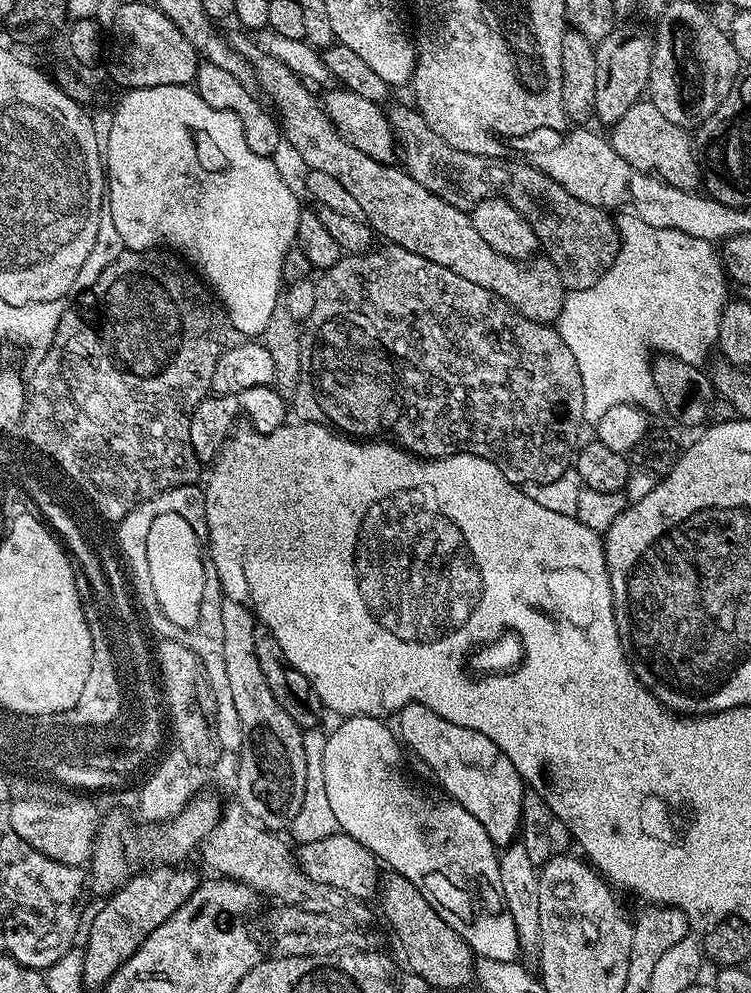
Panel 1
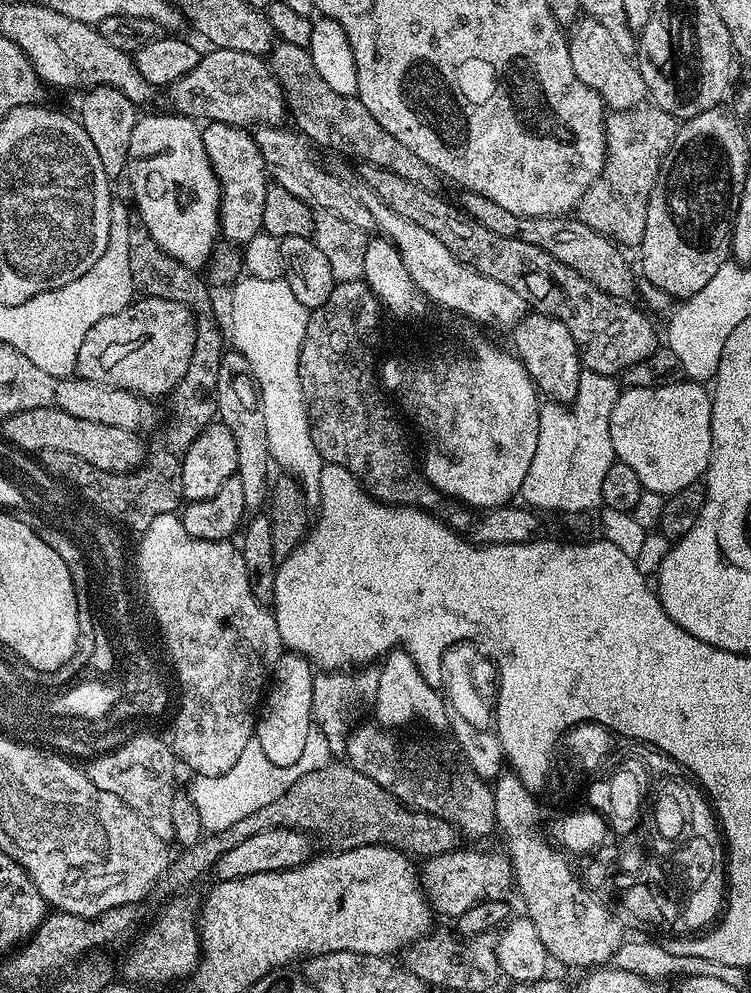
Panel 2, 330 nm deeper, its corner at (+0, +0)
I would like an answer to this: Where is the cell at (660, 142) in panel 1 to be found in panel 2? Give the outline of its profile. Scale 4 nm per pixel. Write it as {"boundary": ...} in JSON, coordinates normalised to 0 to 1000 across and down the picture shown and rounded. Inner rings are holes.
{"boundary":[[[774,15],[760,25],[756,49],[759,66],[764,66],[767,78],[796,94],[814,112],[832,113],[835,109],[850,109],[864,100],[863,88],[851,67],[843,61],[842,64],[836,61],[838,53],[822,46],[816,36],[807,31],[807,26],[802,26],[792,16]]]}

